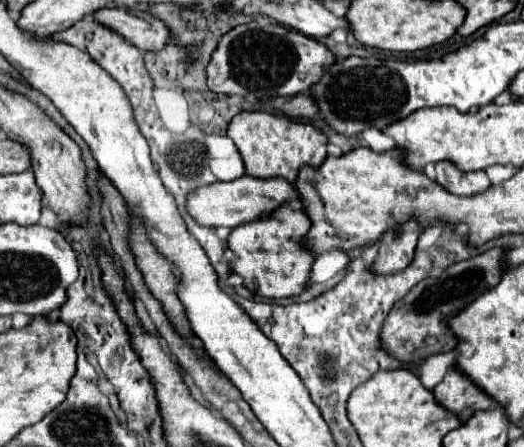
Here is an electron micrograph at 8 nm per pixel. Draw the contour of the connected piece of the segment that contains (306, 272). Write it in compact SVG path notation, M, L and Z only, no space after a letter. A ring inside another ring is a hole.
M290 205L278 207L274 215L262 217L254 223L244 223L228 237L228 247L238 255L232 263L232 271L244 277L244 285L258 297L282 299L296 297L308 289L312 265L316 261L314 251L304 243L312 223L304 209L292 209Z

